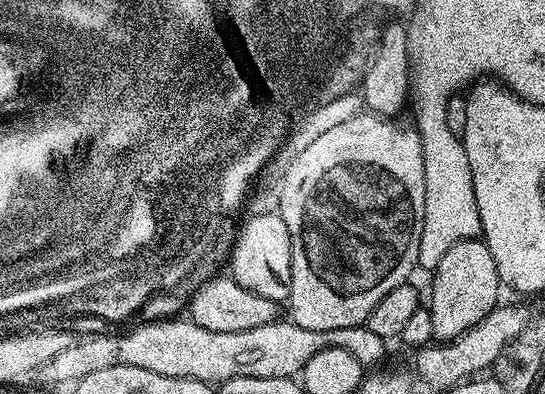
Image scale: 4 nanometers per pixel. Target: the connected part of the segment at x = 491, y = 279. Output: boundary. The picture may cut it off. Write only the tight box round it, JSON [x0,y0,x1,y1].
[431,239,501,342]

